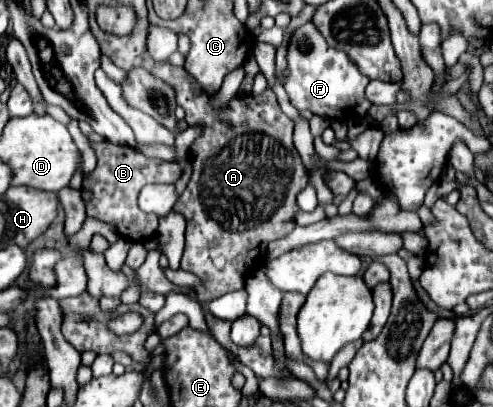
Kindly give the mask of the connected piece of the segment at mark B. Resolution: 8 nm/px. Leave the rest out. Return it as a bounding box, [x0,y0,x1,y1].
[83,140,181,242]

